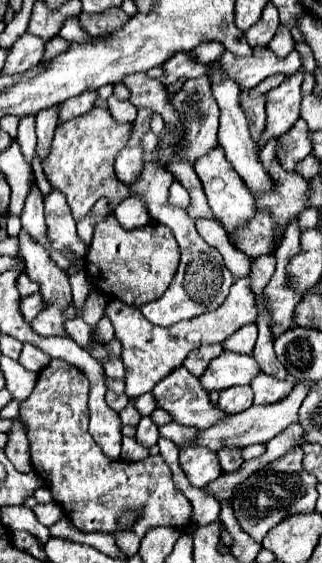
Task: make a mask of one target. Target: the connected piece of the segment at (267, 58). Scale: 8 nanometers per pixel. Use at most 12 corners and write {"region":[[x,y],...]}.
{"region":[[269,48],[253,56],[233,56],[225,50],[209,66],[251,90],[267,76],[287,76],[301,68],[295,50],[277,60]]}

